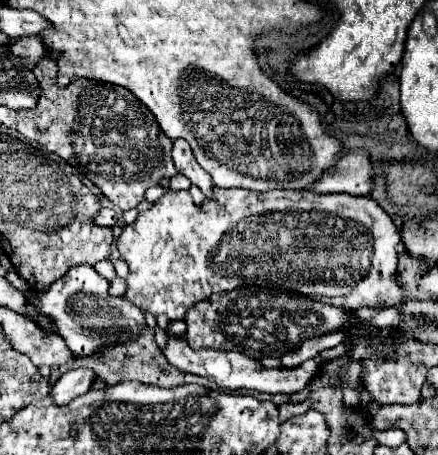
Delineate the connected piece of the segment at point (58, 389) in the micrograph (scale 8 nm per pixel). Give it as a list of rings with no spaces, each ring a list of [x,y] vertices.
[[[77,368],[66,372],[50,390],[56,404],[68,404],[72,398],[86,394],[94,384],[94,370]]]

